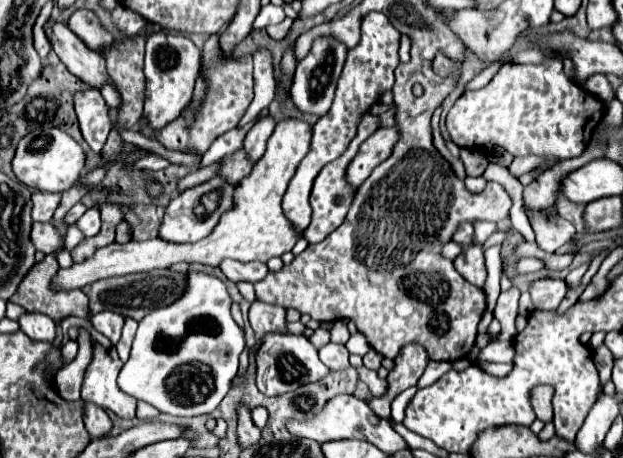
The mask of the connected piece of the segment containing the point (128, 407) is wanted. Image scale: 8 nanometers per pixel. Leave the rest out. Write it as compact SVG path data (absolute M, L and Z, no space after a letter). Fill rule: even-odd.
M95 329L89 330L93 340L93 362L87 368L81 398L93 402L103 410L111 410L121 418L135 418L137 400L121 392L117 376L123 368L114 344Z

